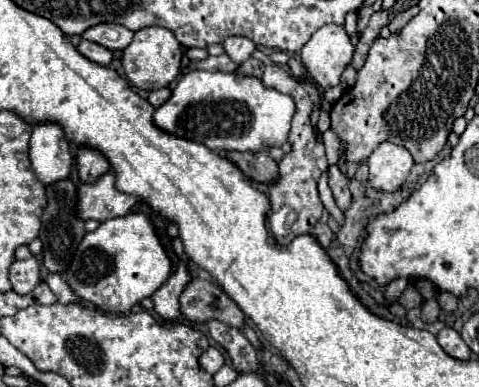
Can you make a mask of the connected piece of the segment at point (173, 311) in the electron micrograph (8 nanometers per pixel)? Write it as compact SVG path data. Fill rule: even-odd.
M180 262L176 272L152 294L154 310L164 318L164 320L176 320L180 316L180 306L178 306L178 296L190 282L190 274L186 268L186 262Z

